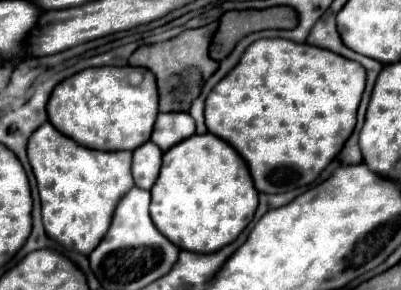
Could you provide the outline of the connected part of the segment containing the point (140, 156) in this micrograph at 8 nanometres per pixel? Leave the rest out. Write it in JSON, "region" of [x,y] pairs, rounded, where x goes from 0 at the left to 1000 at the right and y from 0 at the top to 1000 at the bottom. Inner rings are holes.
{"region":[[[364,490],[334,517],[329,545],[329,607],[344,648],[374,655],[394,614],[404,559],[404,517],[384,490]]]}

